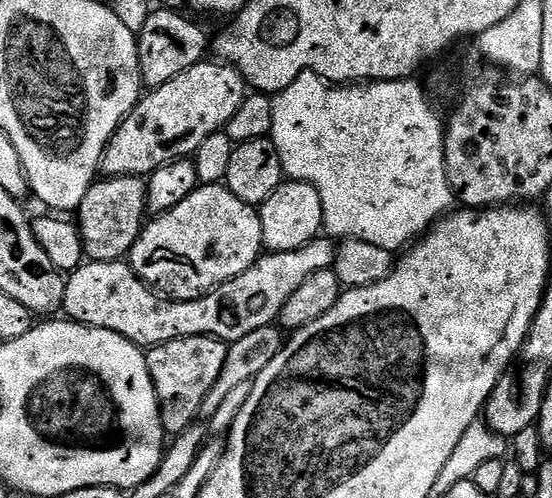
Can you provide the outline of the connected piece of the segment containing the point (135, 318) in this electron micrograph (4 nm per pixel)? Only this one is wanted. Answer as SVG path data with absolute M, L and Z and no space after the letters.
M320 235L297 251L267 253L249 271L192 301L173 301L156 293L131 270L126 260L88 260L66 278L62 312L78 325L113 331L140 347L169 343L178 337L216 337L230 343L245 339L257 327L276 324L281 307L289 303L289 295L309 275L334 266L336 248L332 238Z

